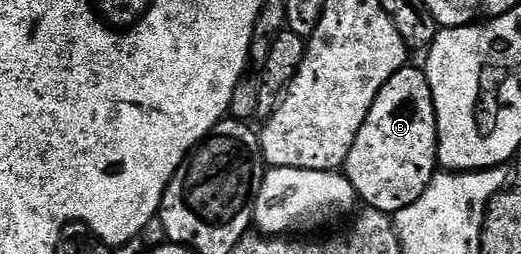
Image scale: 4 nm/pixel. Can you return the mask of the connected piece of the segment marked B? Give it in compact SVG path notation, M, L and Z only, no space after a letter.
M420 67L400 68L379 90L344 162L343 175L368 207L395 214L425 193L438 168L437 111L429 79Z

